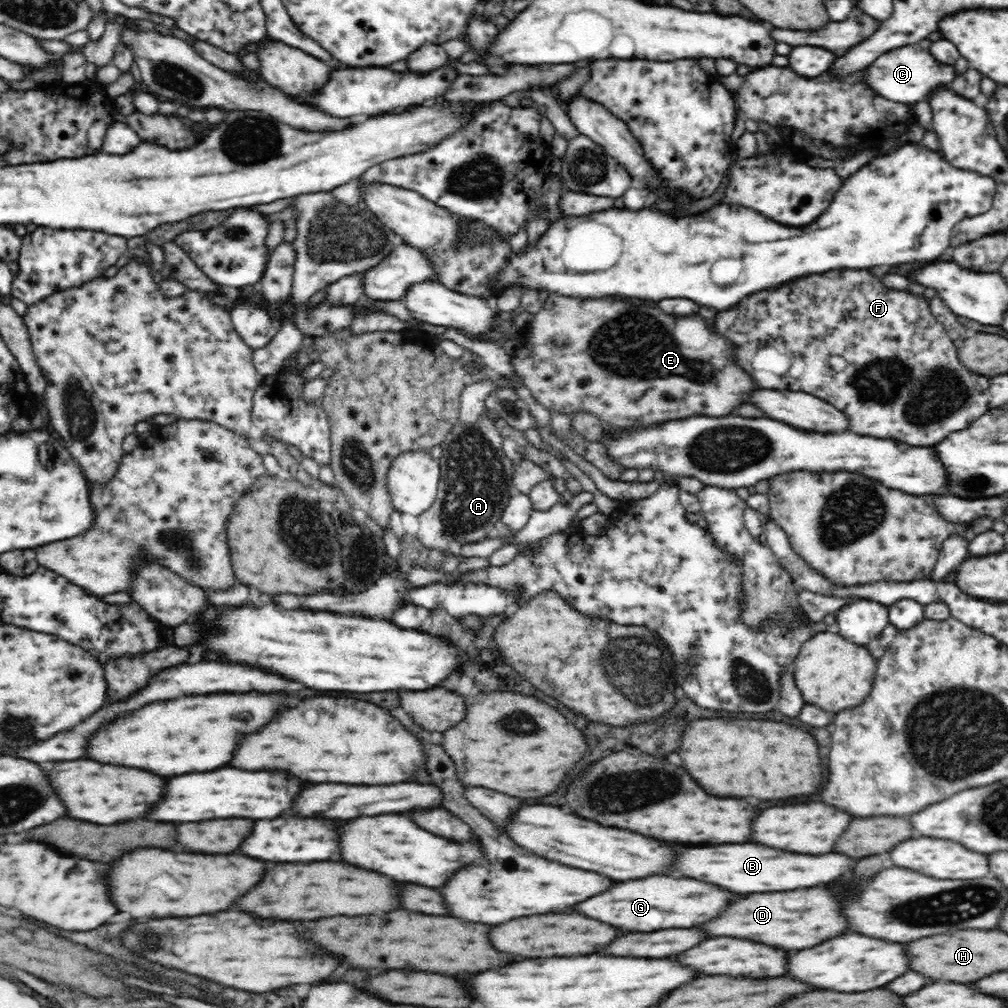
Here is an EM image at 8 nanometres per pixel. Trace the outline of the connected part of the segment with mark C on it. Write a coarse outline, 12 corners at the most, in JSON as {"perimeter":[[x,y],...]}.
{"perimeter":[[929,50],[880,54],[861,80],[885,100],[927,99],[956,78]]}

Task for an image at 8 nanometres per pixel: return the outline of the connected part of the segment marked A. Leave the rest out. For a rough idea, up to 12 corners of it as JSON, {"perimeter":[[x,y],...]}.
{"perimeter":[[458,421],[441,442],[420,544],[496,537],[514,464],[494,422]]}

